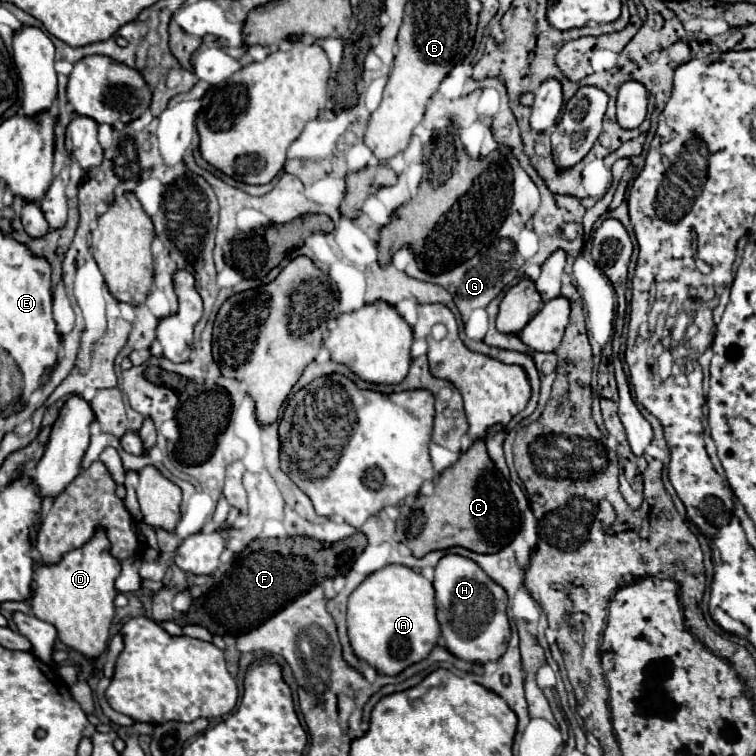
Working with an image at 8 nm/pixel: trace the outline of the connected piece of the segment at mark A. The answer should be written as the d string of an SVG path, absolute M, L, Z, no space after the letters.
M386 565L380 571L372 573L368 579L364 579L350 595L346 623L348 623L348 639L352 653L370 667L374 667L378 673L398 675L406 667L426 659L438 643L440 623L436 619L434 587L420 571L414 571L404 565Z

